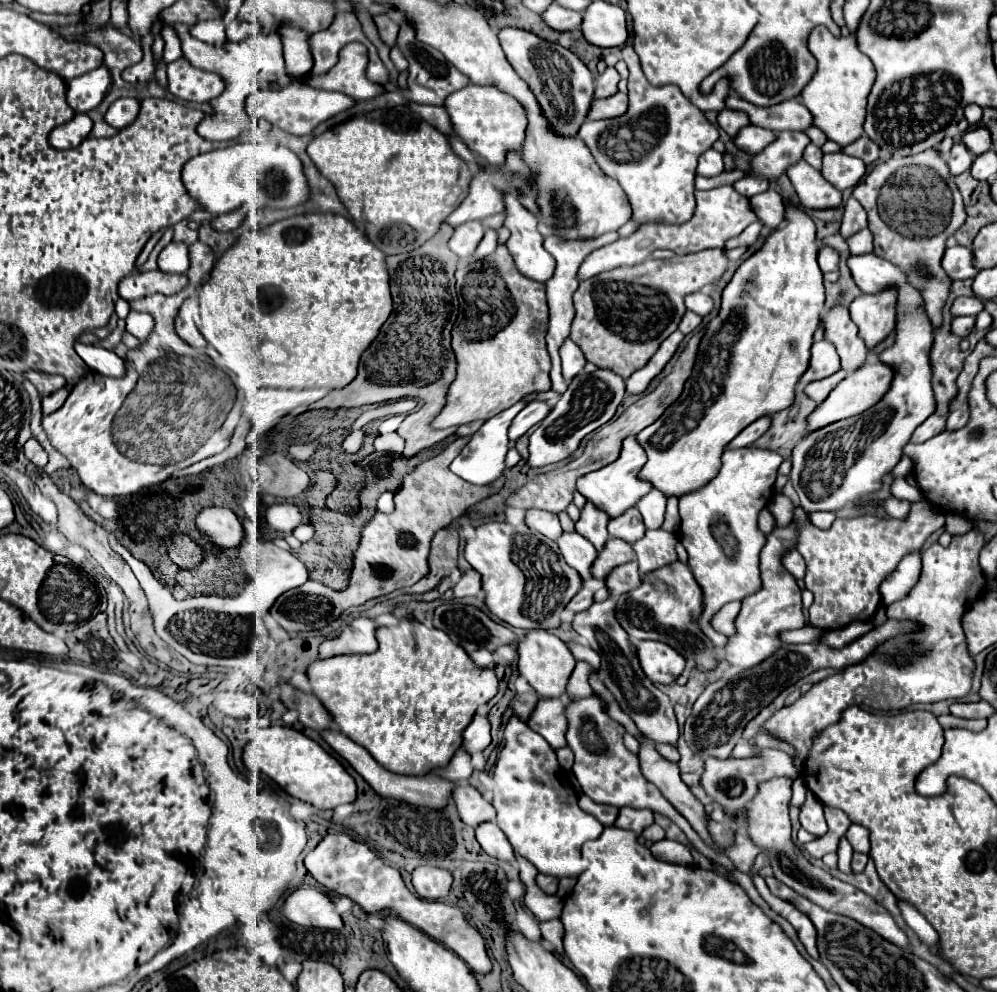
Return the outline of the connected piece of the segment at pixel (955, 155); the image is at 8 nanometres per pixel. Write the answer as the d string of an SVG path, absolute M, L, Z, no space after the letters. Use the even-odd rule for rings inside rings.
M956 143L952 147L952 155L948 159L948 167L952 171L952 175L960 175L964 171L968 171L974 163L974 155L968 151L968 147L964 143Z

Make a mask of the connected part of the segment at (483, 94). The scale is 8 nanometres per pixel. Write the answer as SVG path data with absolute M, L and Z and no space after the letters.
M470 83L460 93L452 93L446 99L446 109L458 137L462 137L472 151L492 165L504 163L506 151L520 149L524 143L524 131L528 125L526 109L520 101L516 101L512 95L506 95L498 87Z

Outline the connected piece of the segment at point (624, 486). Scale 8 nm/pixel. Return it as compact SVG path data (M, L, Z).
M628 437L628 439L624 439L622 453L614 463L578 479L578 491L586 497L586 501L590 501L600 511L604 511L610 519L614 519L616 515L622 515L628 507L636 505L638 499L644 497L652 489L652 487L648 487L648 483L636 479L640 467L644 465L644 459L646 459L644 449L636 443L636 437Z

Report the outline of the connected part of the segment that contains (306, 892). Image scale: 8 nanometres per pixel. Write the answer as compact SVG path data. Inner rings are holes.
M306 887L306 889L298 889L292 895L288 895L282 913L304 927L320 927L320 929L342 929L344 921L338 915L338 911L334 909L334 905L328 895L324 895L318 889Z

